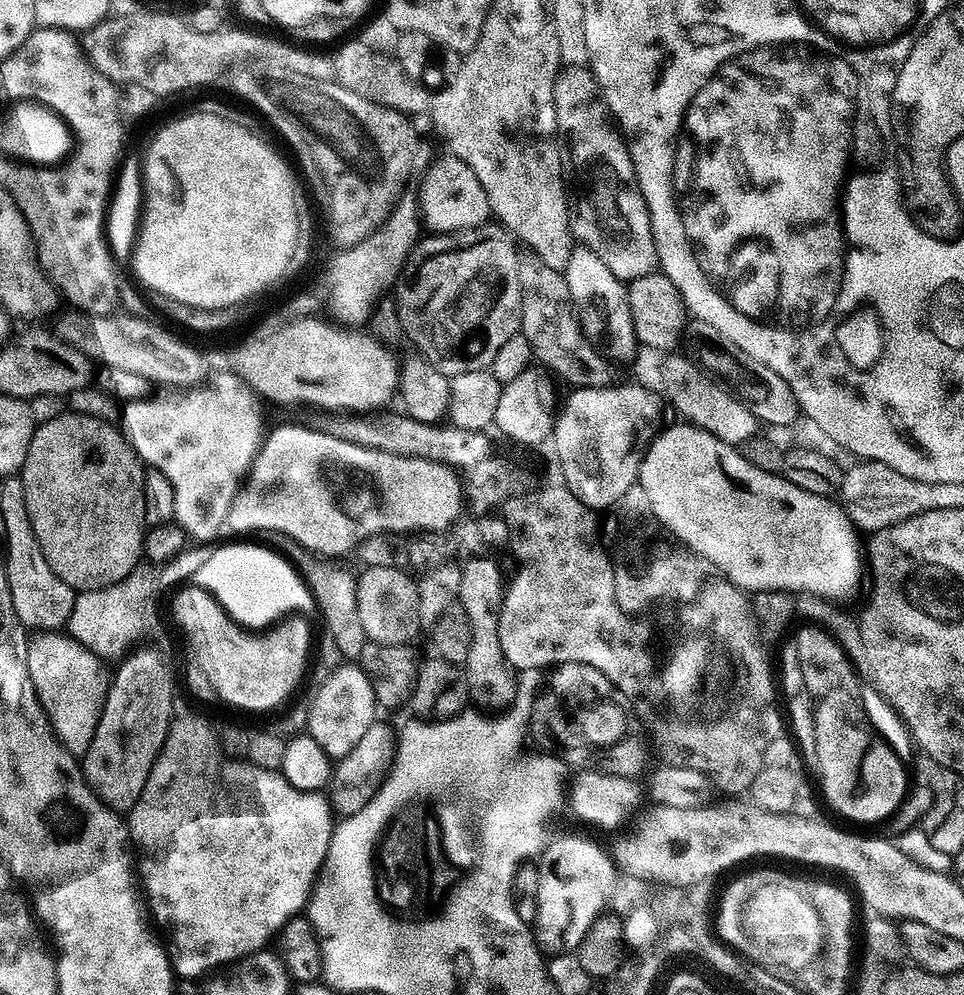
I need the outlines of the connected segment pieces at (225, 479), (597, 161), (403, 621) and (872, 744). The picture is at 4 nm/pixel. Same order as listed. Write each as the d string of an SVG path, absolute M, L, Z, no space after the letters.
M227 378L214 388L201 387L189 391L181 400L156 400L145 398L132 400L123 405L118 416L128 445L151 471L166 474L170 486L174 486L174 520L196 542L212 542L226 528L228 511L236 497L236 491L266 435L264 420L256 406L257 399L251 389L235 379Z
M564 66L554 82L554 118L556 136L562 141L562 167L568 194L568 226L577 245L591 250L619 280L642 278L657 271L654 238L650 234L650 216L634 174L627 143L616 127L591 68Z
M374 566L364 568L356 577L358 618L365 637L373 644L407 644L415 641L416 631L422 628L418 614L416 580L403 568Z
M831 692L814 708L814 746L816 747L815 771L820 771L820 784L828 804L840 816L857 820L860 824L876 824L884 820L900 804L910 776L904 773L905 761L896 756L891 746L865 724L865 714L857 697L849 692Z

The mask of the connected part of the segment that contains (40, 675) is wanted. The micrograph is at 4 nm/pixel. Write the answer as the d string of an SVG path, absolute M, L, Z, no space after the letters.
M44 630L29 639L28 669L36 697L44 707L56 739L73 754L82 754L92 741L110 683L104 667L106 664L101 657L59 631Z

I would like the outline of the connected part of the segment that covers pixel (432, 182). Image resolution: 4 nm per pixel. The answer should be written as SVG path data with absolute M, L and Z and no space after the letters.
M444 154L424 172L420 180L420 196L418 195L418 211L423 227L432 234L465 232L467 228L478 228L489 223L490 213L486 190L482 190L482 182L474 175L474 170L466 166L454 155Z

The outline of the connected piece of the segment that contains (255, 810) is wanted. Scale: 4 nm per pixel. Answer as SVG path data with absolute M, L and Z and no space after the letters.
M177 715L168 728L166 742L150 770L150 778L146 778L146 786L142 786L142 794L138 802L134 802L132 811L126 816L131 843L135 851L136 848L140 851L138 880L142 885L143 895L146 897L146 908L155 927L162 933L163 943L168 949L168 959L172 961L173 973L177 977L204 978L213 970L223 969L254 952L267 949L273 937L282 930L282 926L286 926L288 919L291 916L299 916L305 911L308 897L312 894L312 885L315 884L317 876L324 867L324 859L328 853L334 827L332 818L334 818L333 807L329 803L329 797L323 791L298 790L290 786L290 782L286 782L283 772L254 766L244 758L222 759L218 732L215 727L212 729L200 716Z

